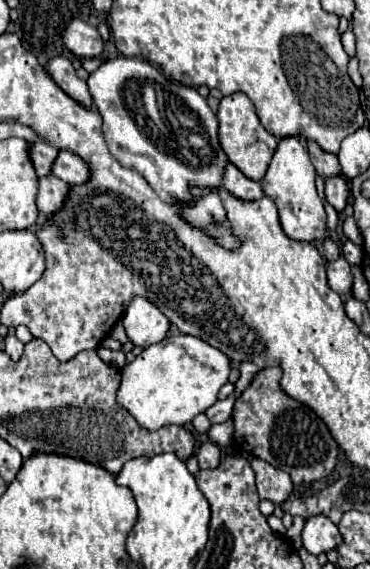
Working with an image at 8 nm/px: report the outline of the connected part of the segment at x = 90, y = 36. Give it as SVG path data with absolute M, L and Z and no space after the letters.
M73 19L67 25L67 29L63 33L63 45L75 57L81 57L81 59L99 57L103 51L103 41L101 41L97 29L81 19Z

